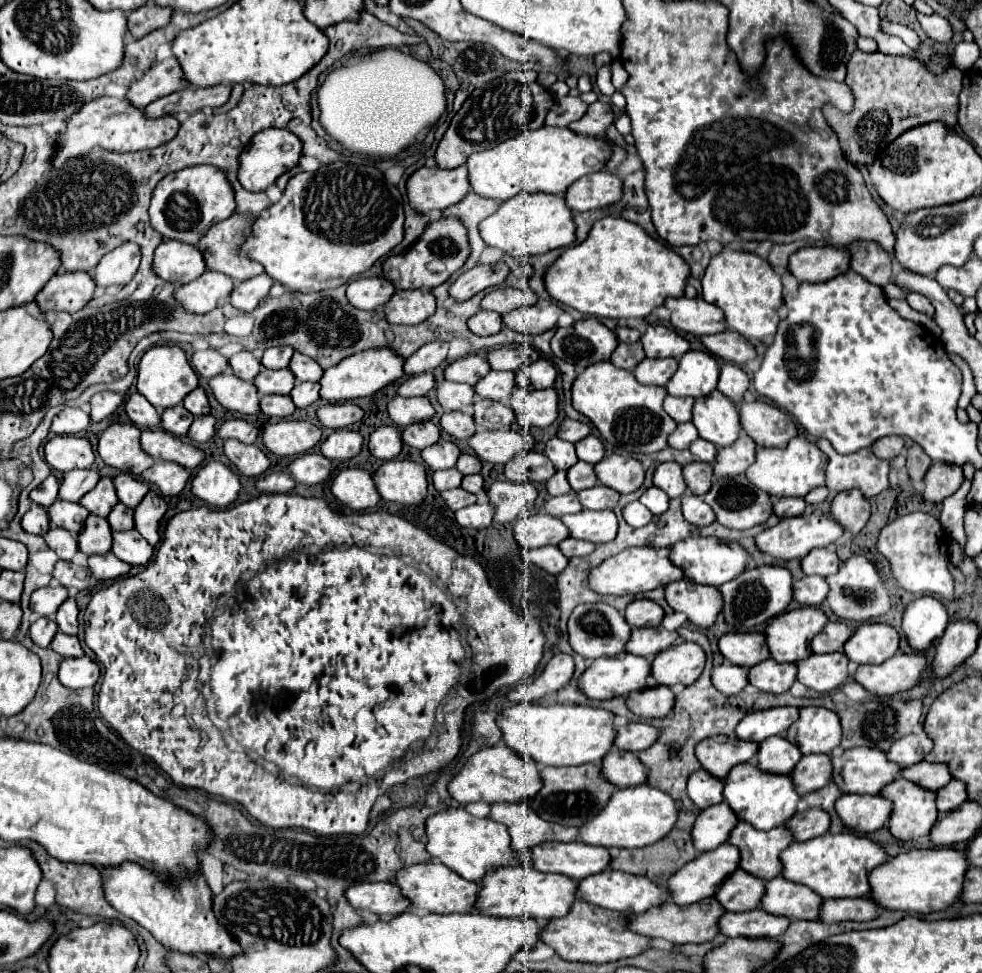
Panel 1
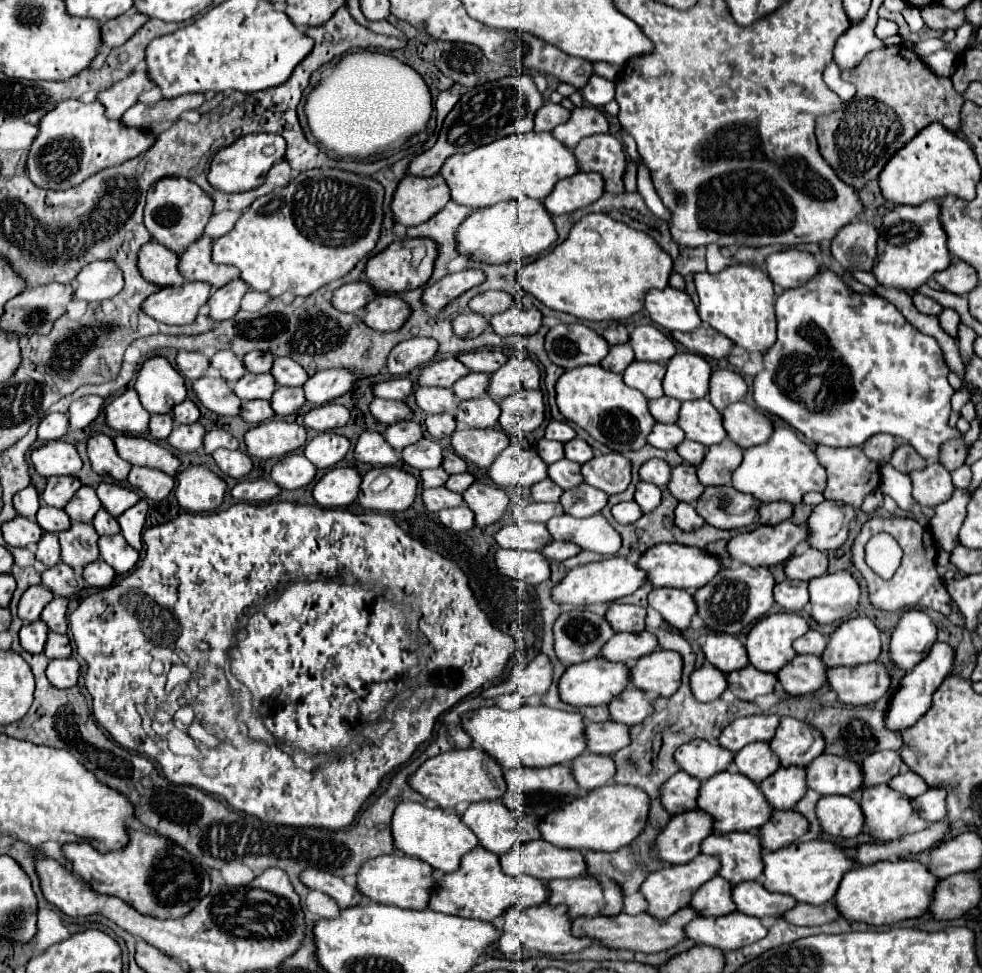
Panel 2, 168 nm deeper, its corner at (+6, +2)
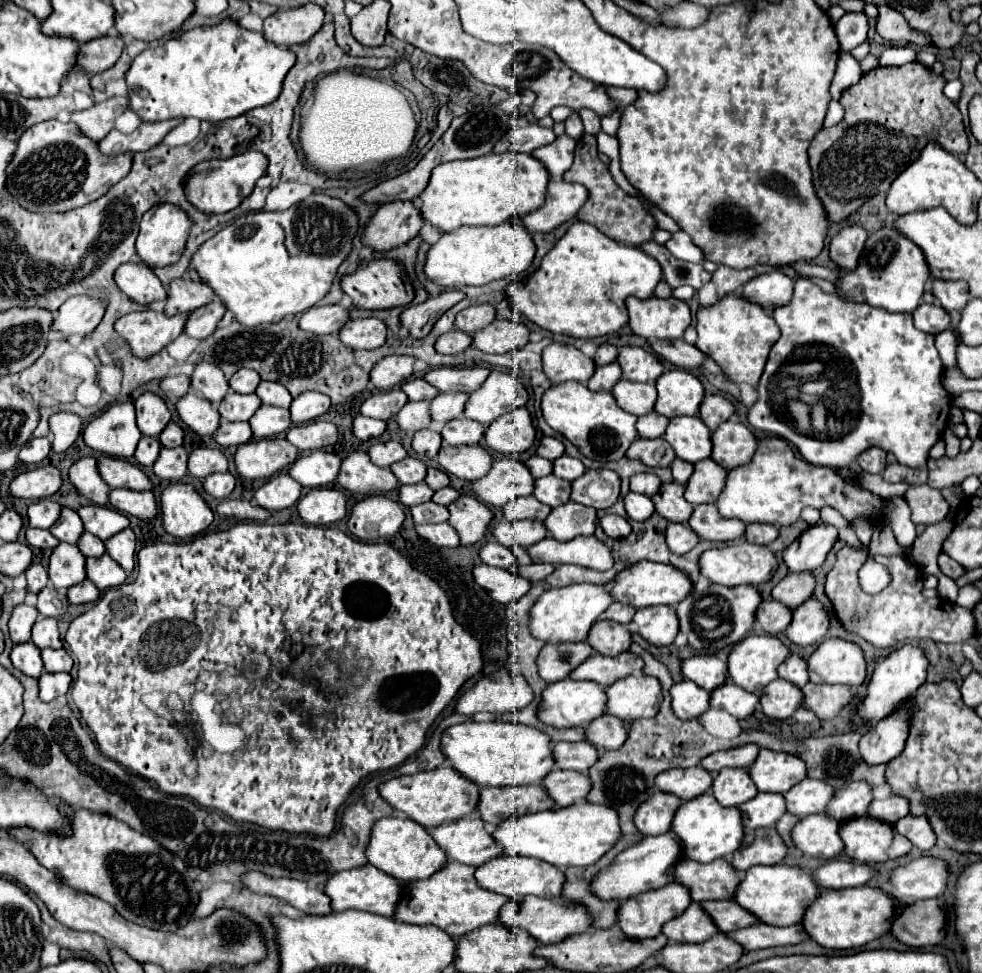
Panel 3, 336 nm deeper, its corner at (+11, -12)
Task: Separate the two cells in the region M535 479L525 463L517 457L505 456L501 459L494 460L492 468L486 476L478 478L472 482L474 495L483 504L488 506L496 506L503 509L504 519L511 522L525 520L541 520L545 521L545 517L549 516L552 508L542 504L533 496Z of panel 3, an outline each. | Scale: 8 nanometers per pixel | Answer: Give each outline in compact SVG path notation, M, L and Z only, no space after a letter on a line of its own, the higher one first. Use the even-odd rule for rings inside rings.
M517 457L494 460L486 476L472 482L474 495L483 504L503 508L513 498L533 495L535 479Z
M521 496L510 500L503 508L504 519L511 522L525 520L541 520L545 521L545 517L549 516L552 508L542 504L535 496Z

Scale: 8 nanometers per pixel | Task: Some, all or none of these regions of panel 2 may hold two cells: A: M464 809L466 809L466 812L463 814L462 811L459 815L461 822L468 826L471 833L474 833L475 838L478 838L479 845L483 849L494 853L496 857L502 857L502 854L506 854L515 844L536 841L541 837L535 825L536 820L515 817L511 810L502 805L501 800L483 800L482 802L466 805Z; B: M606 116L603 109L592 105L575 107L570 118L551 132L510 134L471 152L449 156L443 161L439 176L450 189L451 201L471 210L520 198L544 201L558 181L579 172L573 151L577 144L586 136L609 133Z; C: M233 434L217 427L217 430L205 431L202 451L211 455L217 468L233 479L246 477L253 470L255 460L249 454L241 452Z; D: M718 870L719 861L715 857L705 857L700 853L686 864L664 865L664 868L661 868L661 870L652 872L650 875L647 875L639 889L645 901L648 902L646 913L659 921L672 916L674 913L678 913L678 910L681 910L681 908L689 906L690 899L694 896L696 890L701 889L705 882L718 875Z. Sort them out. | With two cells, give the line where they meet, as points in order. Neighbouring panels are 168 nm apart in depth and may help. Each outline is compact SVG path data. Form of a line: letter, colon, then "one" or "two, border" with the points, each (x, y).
A: one
B: two, border (549, 133), (561, 143), (572, 150)
C: two, border (237, 449), (218, 448), (210, 454)
D: one

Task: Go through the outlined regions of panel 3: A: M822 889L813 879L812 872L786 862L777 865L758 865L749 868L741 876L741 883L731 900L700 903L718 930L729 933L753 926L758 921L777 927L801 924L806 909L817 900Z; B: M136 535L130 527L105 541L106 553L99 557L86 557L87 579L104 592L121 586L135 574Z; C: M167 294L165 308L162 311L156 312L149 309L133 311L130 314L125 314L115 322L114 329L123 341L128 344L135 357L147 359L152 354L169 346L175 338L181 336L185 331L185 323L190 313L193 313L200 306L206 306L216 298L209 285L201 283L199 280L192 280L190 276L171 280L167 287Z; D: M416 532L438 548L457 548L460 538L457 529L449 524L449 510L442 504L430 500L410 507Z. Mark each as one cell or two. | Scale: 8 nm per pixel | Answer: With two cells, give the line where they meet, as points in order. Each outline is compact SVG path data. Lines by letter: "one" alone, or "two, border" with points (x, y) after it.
A: two, border (732, 899), (750, 911), (758, 920)
B: two, border (106, 553), (118, 564), (130, 574)
C: two, border (161, 311), (168, 315), (189, 313)
D: two, border (448, 521), (432, 523), (416, 525)

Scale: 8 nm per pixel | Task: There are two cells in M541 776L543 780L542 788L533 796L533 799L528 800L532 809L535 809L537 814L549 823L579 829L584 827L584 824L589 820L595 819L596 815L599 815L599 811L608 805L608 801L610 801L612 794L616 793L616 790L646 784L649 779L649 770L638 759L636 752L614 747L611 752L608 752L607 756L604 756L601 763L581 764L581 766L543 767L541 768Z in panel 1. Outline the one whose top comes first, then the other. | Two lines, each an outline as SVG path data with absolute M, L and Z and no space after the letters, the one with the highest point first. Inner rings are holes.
M614 747L611 752L608 752L607 756L604 756L604 759L601 761L601 767L604 777L619 789L646 784L649 779L649 770L646 765L638 759L637 753L622 750L618 747Z
M601 763L581 764L581 766L543 767L541 768L541 776L543 780L542 788L533 796L533 799L528 800L532 809L535 809L537 814L549 823L560 824L560 826L565 827L576 827L576 829L584 827L584 824L589 820L595 819L596 815L599 815L599 811L608 805L612 794L619 790L618 787L604 777Z

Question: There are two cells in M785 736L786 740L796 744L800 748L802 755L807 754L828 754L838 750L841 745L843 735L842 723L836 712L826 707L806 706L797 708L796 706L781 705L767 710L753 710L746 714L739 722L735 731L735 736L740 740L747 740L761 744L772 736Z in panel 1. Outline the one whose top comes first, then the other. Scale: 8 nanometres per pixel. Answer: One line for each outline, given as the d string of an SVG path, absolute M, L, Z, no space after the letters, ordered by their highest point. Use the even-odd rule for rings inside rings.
M781 705L767 710L753 710L739 722L735 736L761 744L772 736L785 736L798 717L799 709L796 706Z
M826 707L799 708L799 717L785 734L786 740L796 744L802 755L828 754L838 750L843 731L840 717Z

